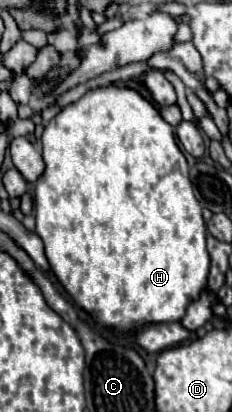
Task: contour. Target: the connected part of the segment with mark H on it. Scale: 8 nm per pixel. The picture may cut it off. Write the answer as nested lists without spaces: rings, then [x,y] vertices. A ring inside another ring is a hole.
[[[104,87],[88,91],[84,97],[80,97],[76,103],[64,107],[62,113],[58,113],[44,129],[42,135],[42,157],[46,163],[46,169],[42,177],[36,181],[36,233],[44,241],[44,251],[52,269],[52,275],[58,279],[62,289],[68,293],[68,297],[86,313],[94,317],[96,323],[106,327],[114,333],[130,333],[140,331],[148,323],[172,323],[180,321],[186,315],[188,303],[196,299],[196,295],[206,287],[210,257],[206,251],[206,223],[202,217],[200,203],[194,197],[192,183],[188,177],[188,163],[182,151],[176,145],[174,127],[168,125],[158,109],[144,99],[134,89],[120,89],[120,87]]]

